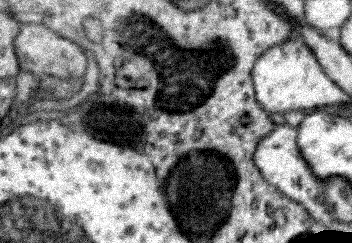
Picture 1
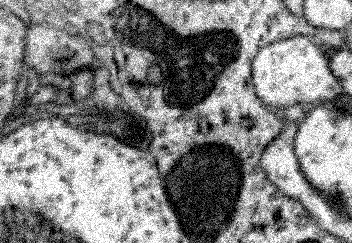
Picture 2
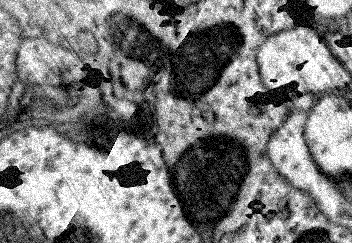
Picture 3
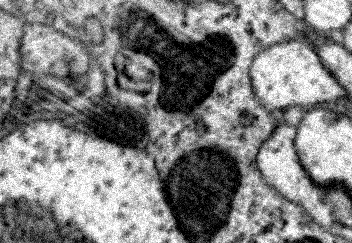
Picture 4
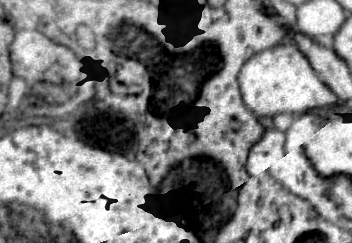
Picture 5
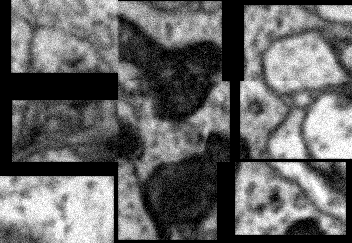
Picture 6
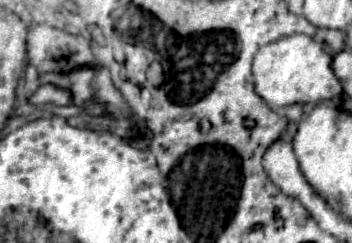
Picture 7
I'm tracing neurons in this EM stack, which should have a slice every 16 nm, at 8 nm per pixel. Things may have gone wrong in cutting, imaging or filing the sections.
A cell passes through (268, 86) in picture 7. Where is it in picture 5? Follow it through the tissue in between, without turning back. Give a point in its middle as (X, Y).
(277, 83)

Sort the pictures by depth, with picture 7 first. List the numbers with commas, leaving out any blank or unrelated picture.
7, 2, 6, 3, 4, 5, 1

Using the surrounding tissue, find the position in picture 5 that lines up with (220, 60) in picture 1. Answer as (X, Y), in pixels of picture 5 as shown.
(207, 63)

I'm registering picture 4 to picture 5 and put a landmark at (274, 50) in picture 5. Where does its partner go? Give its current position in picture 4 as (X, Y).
(282, 45)

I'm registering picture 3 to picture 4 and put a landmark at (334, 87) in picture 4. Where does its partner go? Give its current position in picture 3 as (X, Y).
(342, 74)

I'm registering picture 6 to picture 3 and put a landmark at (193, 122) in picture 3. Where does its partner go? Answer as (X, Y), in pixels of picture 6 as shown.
(177, 144)

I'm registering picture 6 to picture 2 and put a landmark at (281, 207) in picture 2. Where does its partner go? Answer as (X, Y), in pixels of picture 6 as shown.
(278, 187)

